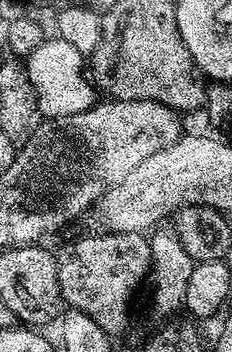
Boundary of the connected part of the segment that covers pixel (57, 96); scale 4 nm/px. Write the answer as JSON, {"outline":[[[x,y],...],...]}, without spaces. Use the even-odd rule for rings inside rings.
{"outline":[[[46,38],[42,44],[25,57],[24,67],[31,82],[31,88],[38,99],[38,111],[43,117],[57,118],[71,116],[88,110],[96,103],[96,88],[91,77],[82,69],[84,54],[59,38]]]}

